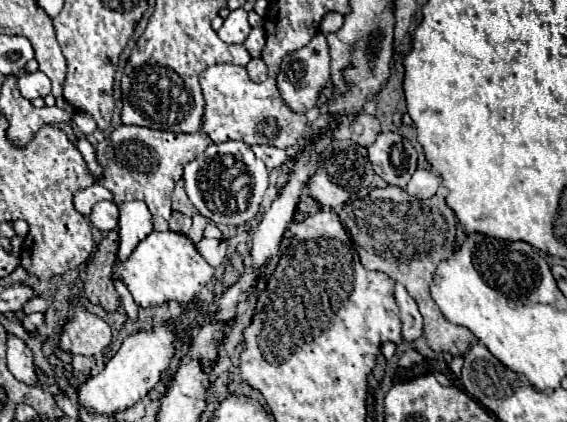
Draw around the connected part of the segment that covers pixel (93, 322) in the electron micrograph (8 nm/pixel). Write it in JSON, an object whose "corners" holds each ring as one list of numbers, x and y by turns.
{"corners":[[76,304,72,310,72,318,64,326,64,332,60,336,60,348,70,350,72,354,94,356,100,354,110,344,110,340,110,326,102,318]]}

